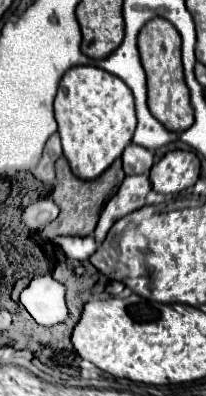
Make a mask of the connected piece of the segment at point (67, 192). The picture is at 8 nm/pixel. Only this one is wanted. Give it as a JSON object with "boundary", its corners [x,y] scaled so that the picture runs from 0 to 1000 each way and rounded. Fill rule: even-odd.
{"boundary":[[[291,396],[272,407],[272,452],[282,452],[282,462],[252,482],[252,503],[291,523],[291,543],[252,568],[233,568],[214,583],[194,583],[194,593],[223,598],[223,604],[252,604],[272,593],[417,598],[466,578],[515,508],[563,487],[563,477],[583,472],[583,457],[602,452],[602,432],[592,432],[592,407],[553,407],[485,447],[466,447],[447,457],[398,457],[340,432],[340,417],[330,417],[320,396]]]}

